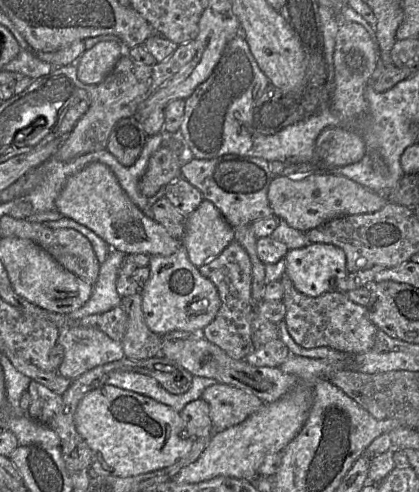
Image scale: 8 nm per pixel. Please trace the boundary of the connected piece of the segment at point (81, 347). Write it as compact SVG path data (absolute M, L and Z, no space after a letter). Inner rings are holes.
M60 327L57 343L64 349L58 373L75 380L98 366L123 359L123 343L94 327Z

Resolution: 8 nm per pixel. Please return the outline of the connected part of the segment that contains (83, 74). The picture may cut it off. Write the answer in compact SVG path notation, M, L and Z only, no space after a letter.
M102 41L86 49L76 63L78 79L88 85L99 85L125 54L120 41Z

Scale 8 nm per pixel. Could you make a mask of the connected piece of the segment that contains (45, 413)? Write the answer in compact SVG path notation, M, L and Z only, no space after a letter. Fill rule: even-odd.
M31 380L26 391L30 395L27 415L33 420L49 426L60 409L62 395L35 380Z

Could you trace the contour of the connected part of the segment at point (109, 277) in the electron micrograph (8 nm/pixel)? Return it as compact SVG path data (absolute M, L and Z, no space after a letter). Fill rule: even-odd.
M111 249L106 260L100 265L99 275L93 284L90 298L82 307L66 314L67 318L79 319L121 306L122 300L116 290L116 280L119 265L125 255L121 251Z

